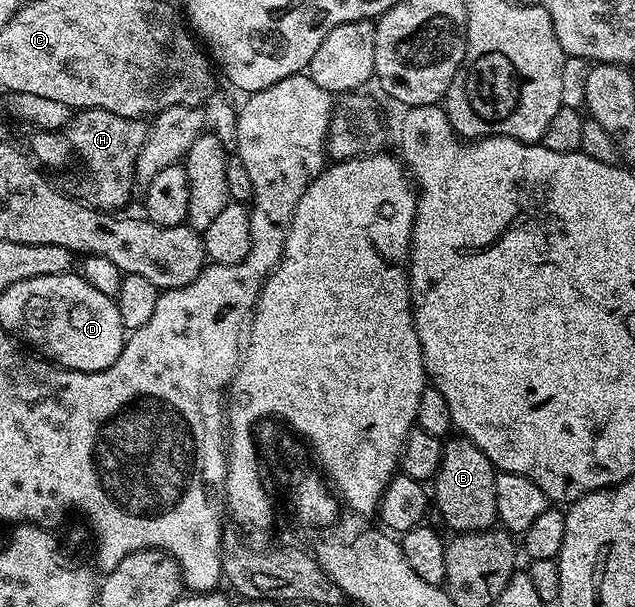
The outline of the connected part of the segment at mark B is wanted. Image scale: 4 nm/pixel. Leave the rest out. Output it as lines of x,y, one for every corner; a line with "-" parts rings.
455,434
444,443
441,466
433,481
433,508
443,515
443,520
452,528
452,533
486,532
496,527
499,519
496,475
497,470
489,462
489,458
485,458
485,454
477,450
469,437

